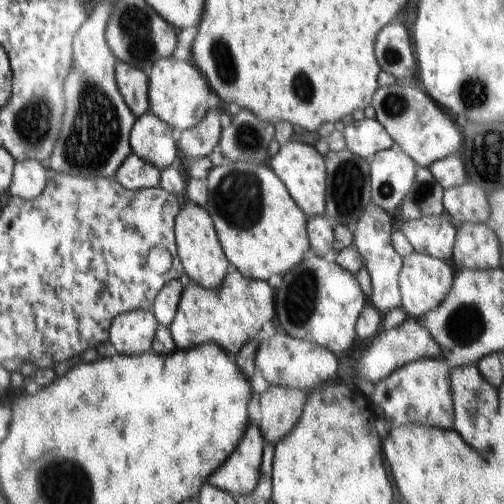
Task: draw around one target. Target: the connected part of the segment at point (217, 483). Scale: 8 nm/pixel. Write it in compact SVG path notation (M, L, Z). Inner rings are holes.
M249 420L243 440L229 460L219 467L206 482L234 498L255 492L261 478L261 461L265 446L258 424Z

